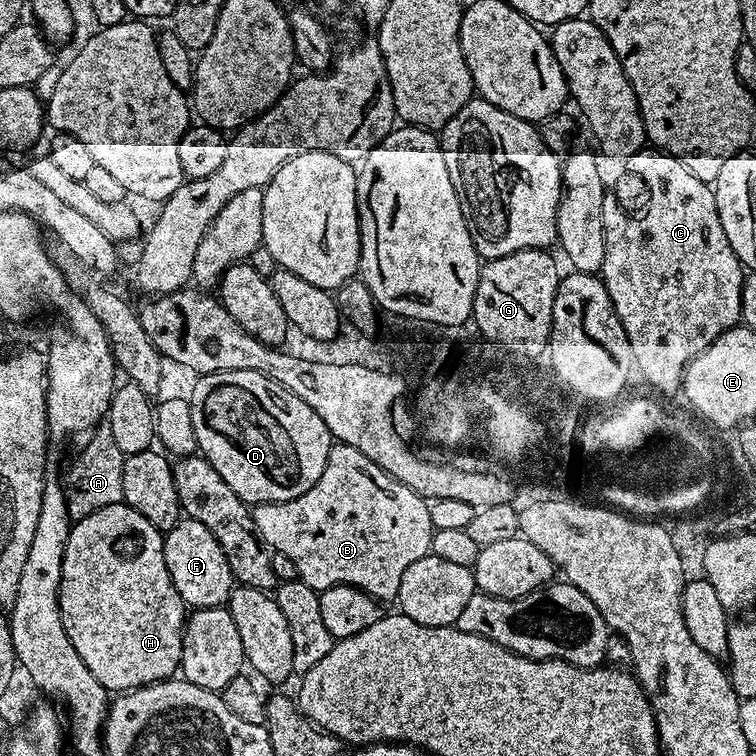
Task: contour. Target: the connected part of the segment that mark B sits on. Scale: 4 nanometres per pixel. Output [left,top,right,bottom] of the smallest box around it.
[251,442,434,601]

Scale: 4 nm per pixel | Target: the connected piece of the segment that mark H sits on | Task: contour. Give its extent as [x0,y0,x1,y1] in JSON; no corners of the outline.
[60,502,186,693]

